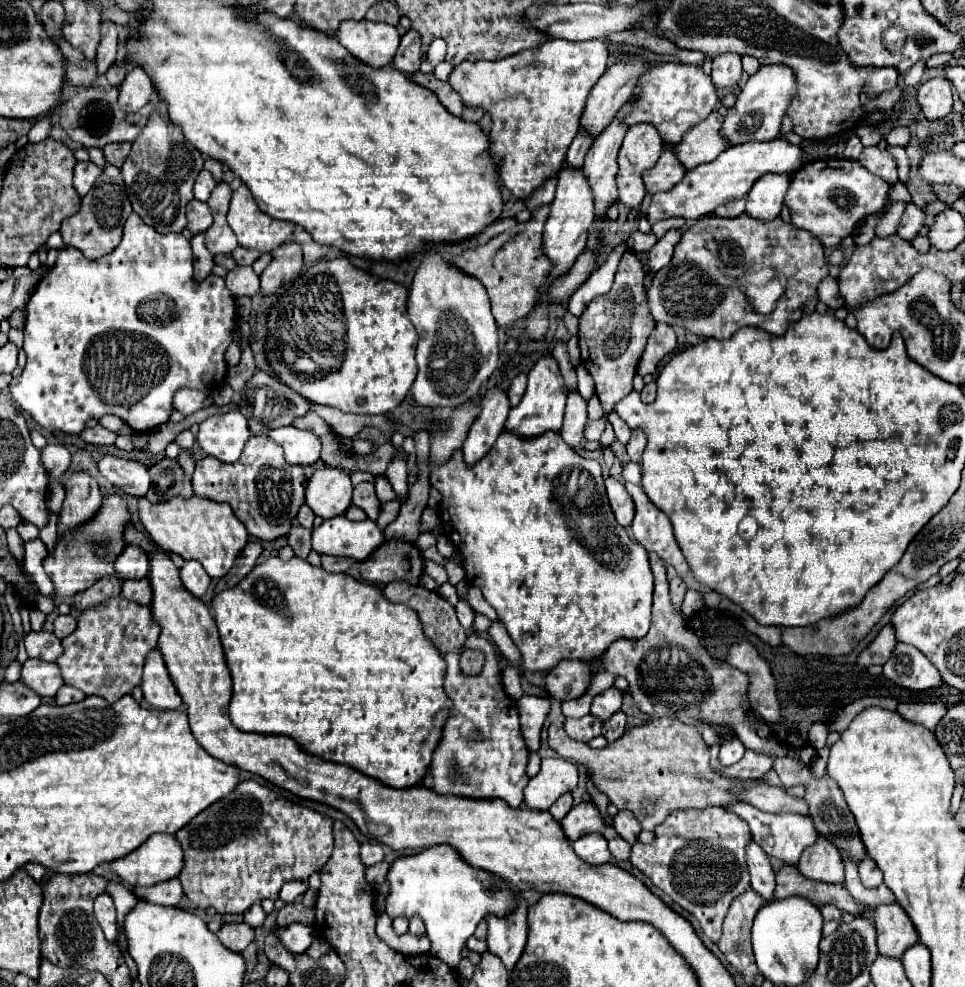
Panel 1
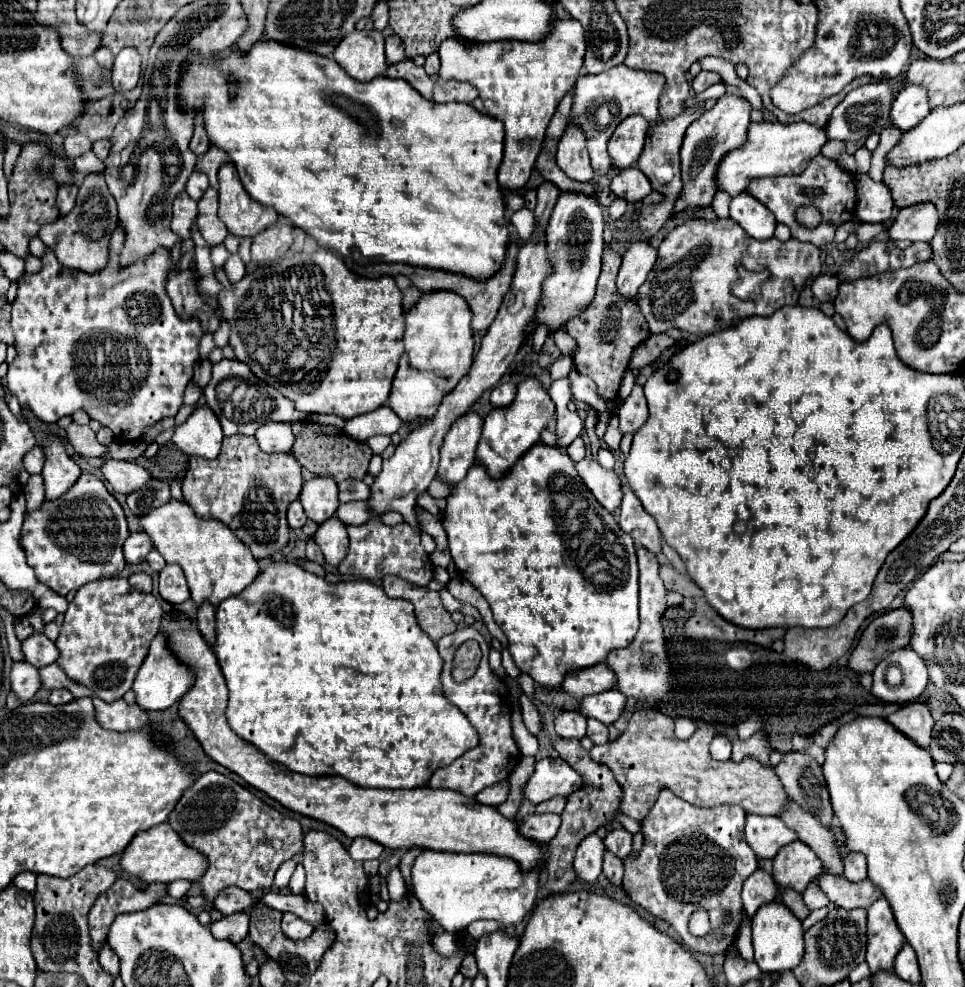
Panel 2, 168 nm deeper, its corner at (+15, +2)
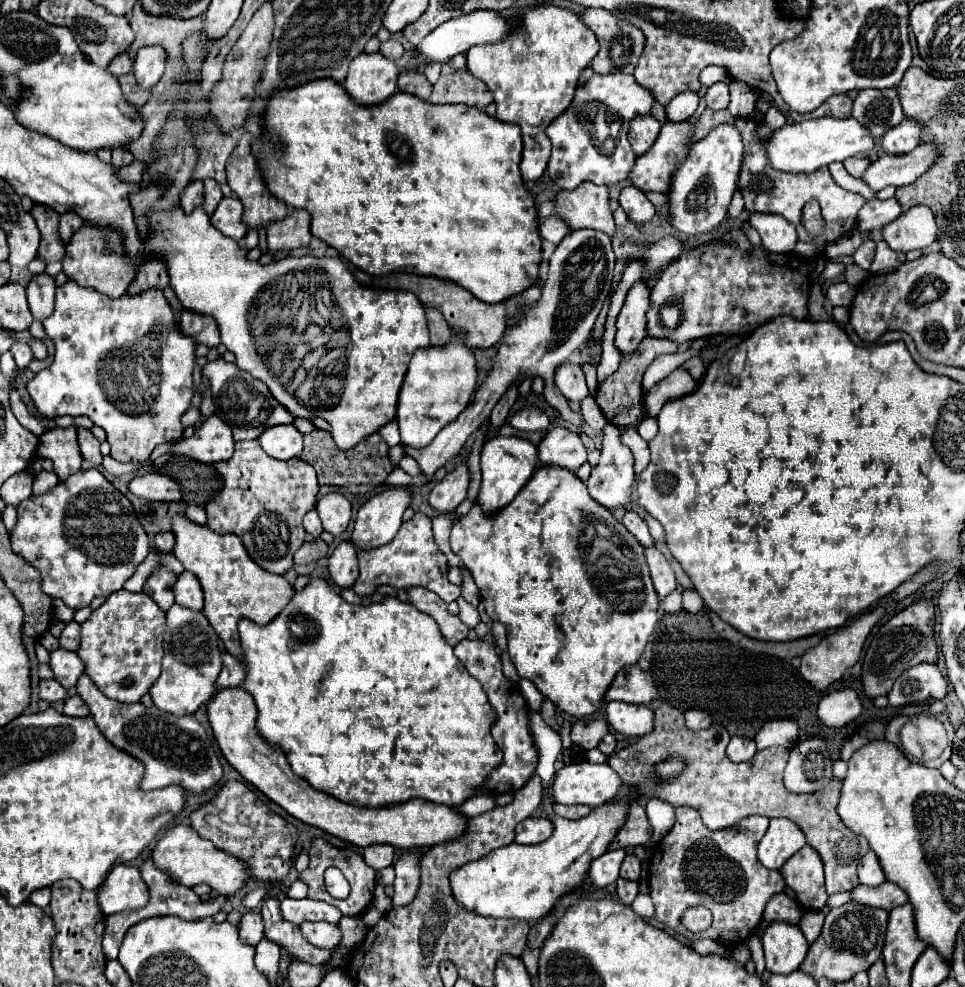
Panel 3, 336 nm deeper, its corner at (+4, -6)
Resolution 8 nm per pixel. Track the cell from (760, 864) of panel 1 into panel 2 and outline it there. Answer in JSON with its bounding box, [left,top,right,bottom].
[742,868,778,916]

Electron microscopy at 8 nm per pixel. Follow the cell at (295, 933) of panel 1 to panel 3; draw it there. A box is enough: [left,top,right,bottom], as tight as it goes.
[301,922,341,950]

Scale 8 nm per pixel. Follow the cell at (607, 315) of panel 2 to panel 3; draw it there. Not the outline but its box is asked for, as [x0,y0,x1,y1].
[595,338,677,428]

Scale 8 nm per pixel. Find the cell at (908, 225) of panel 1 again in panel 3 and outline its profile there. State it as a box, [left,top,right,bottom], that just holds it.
[857,198,901,232]

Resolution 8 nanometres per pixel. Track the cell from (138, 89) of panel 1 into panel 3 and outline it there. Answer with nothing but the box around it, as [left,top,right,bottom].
[133,44,167,88]

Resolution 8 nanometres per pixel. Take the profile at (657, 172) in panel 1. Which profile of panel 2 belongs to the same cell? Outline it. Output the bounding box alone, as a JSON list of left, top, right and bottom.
[610,166,654,202]

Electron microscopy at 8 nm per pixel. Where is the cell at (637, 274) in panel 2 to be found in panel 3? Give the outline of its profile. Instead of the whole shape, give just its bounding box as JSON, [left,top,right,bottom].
[615,280,649,356]

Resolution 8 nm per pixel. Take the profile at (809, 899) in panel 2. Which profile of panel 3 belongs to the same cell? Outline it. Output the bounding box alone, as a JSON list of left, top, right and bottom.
[607,704,869,894]

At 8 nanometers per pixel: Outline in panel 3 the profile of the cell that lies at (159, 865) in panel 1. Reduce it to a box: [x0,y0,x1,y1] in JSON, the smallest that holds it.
[151,824,251,896]

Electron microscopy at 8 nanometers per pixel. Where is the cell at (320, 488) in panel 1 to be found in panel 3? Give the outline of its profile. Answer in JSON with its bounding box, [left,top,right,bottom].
[317,492,351,536]

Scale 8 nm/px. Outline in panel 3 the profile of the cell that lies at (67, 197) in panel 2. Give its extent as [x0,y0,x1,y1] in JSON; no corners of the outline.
[59,212,85,244]

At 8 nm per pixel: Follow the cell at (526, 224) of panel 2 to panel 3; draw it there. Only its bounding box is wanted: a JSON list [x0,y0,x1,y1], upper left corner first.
[539,214,573,244]

